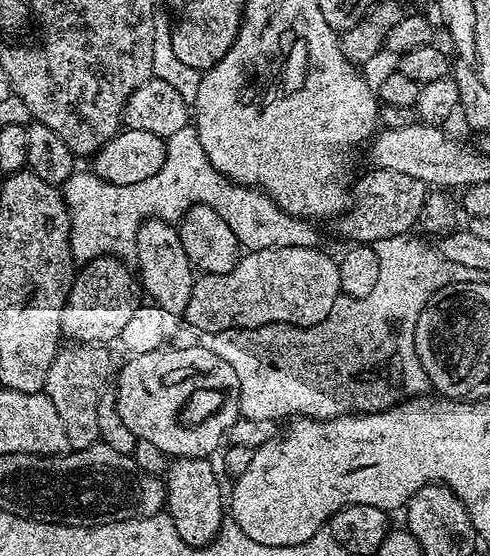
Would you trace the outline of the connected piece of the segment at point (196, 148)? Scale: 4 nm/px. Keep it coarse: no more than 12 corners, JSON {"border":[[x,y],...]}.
{"border":[[195,126],[170,133],[154,177],[62,185],[77,264],[131,260],[148,219],[213,207],[245,252],[320,247],[287,215],[210,165]]}

